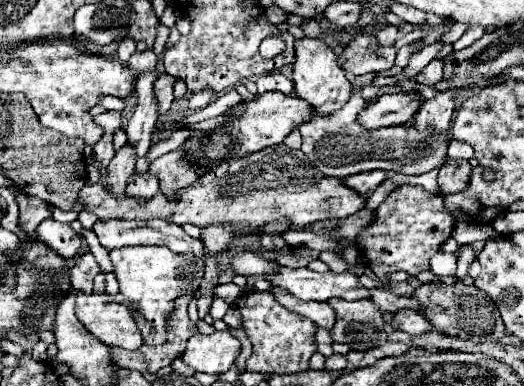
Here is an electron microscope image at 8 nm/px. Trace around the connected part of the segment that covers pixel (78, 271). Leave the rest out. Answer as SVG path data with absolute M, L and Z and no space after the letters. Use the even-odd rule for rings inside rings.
M90 251L84 253L82 257L78 257L76 265L70 271L72 287L78 289L78 291L82 291L82 293L86 293L86 295L90 295L92 293L92 281L94 281L94 277L98 273L100 273L100 267L98 267L94 255Z

